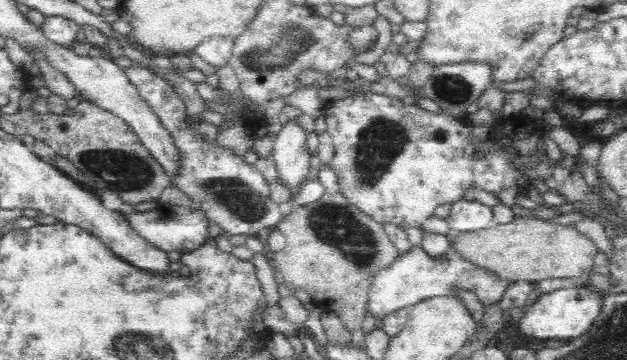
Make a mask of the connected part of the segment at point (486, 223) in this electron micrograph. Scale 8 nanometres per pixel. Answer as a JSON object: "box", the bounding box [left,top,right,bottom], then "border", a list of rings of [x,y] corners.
{"box":[446,196,496,233],"border":[[[468,196],[452,203],[446,219],[448,228],[457,233],[480,233],[496,225],[493,220],[493,209]]]}

